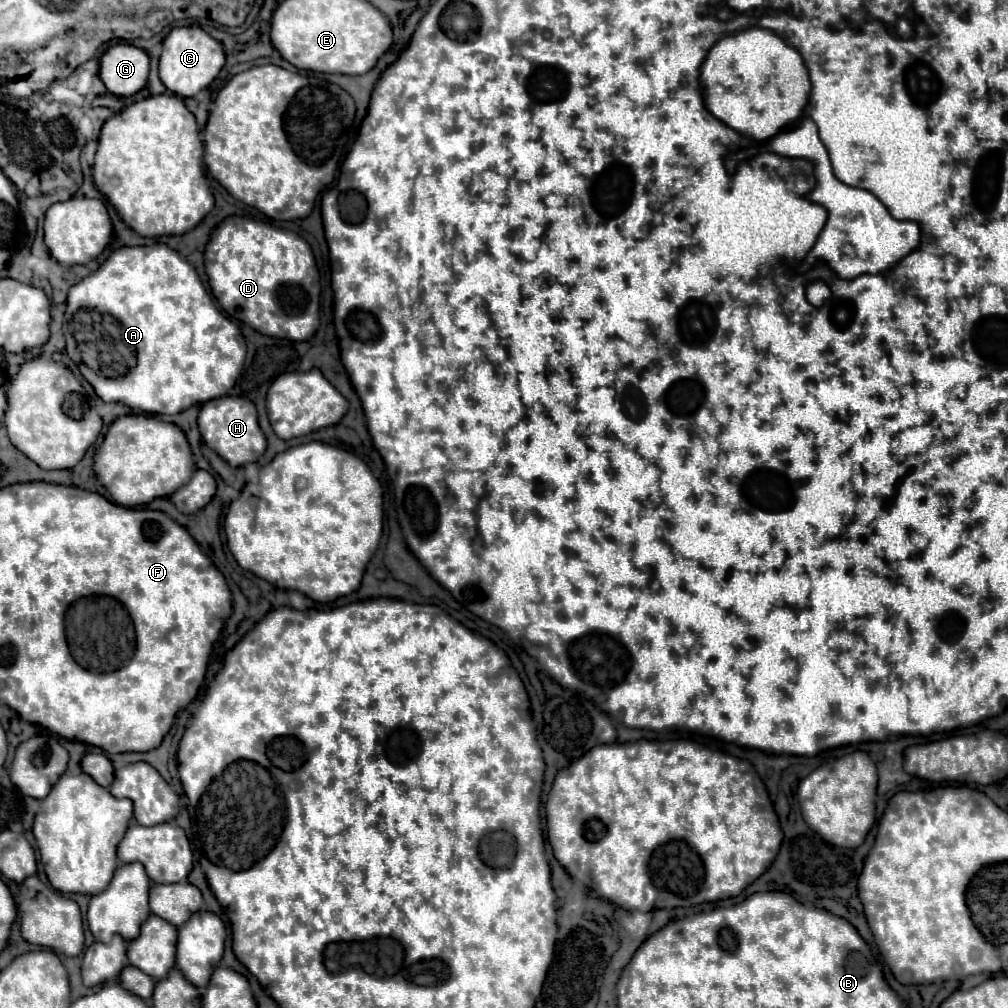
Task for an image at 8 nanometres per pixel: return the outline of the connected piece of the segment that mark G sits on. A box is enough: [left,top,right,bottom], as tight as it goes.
[100,44,150,96]

